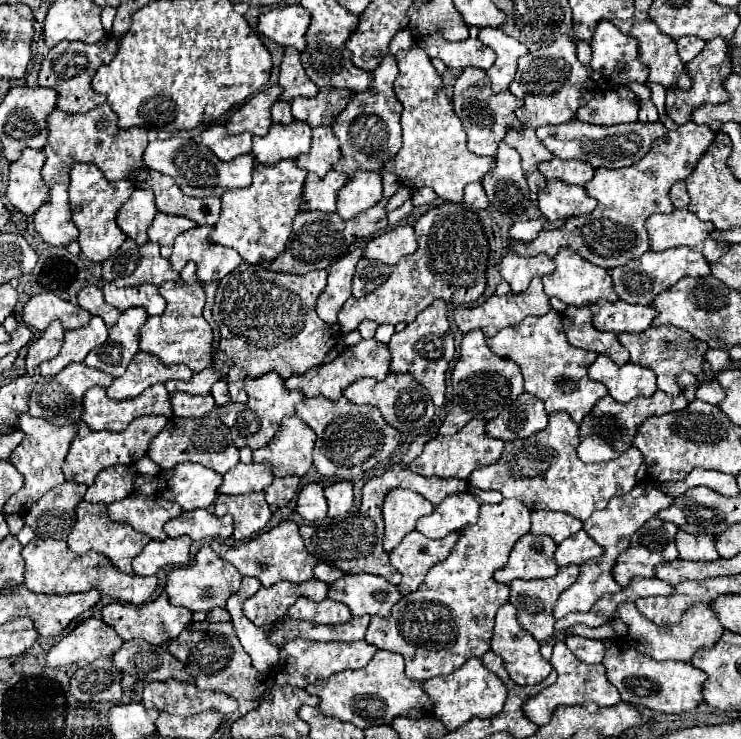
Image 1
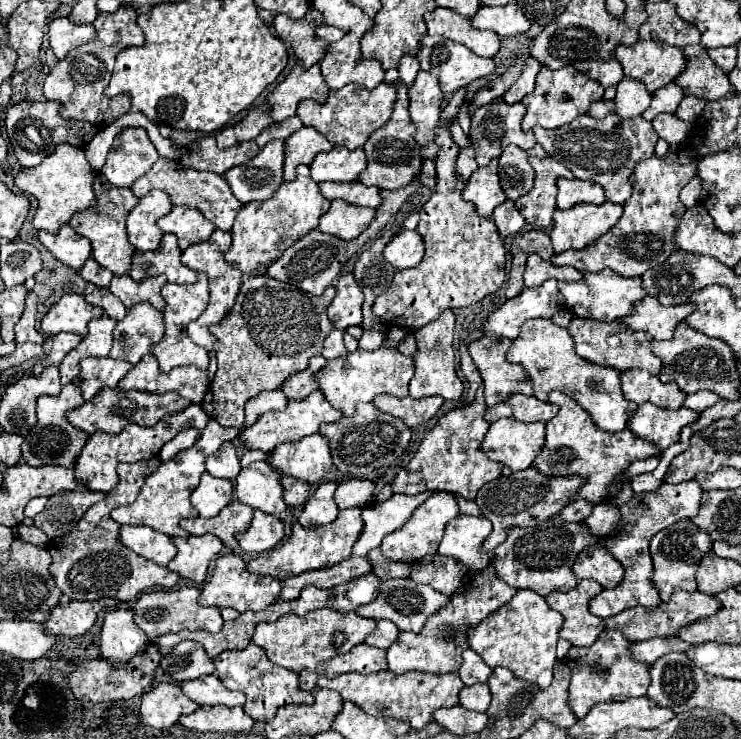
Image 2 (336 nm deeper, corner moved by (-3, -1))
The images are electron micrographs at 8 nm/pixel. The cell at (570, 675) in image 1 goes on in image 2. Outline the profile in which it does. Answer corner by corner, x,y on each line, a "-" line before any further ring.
617,630
603,632
591,648
571,648
565,662
571,668
569,704
579,718
583,718
599,702
645,696
651,684
649,666
631,656
631,642

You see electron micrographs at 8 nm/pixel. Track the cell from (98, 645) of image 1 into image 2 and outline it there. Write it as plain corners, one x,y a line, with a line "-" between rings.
113,610
105,614
101,628
101,658
127,664
147,640
149,638
143,636
133,622
131,610

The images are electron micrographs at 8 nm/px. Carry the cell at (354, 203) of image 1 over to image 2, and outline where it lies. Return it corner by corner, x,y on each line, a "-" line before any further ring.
335,200
331,202
331,210
321,216
317,230
341,240
353,240
369,226
373,218
375,218
373,208
359,208
347,204
345,200

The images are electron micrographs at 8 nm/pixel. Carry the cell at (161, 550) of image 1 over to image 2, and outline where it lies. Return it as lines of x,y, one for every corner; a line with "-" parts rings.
211,534
203,536
187,536
187,538
175,538
177,556
169,562
169,570
181,574
181,578
193,580
203,584
207,578
207,568
213,558
219,556
219,552
225,548
225,544

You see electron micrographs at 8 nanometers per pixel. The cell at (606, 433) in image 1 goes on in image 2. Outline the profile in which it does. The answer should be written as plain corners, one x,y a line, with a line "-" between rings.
641,404
631,418
629,430
641,438
649,438
655,442
657,448
669,448
679,440
679,432
683,426
693,424
699,418
699,412
693,412
689,408
679,410
667,410
659,408
655,404

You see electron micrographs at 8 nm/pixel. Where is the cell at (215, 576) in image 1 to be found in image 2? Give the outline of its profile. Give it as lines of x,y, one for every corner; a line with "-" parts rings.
221,556
215,562
213,574
209,578
209,582
203,586
201,590
201,604
203,606
217,606
217,608
235,608
237,612
245,612
245,610
263,610
267,606
271,606
281,594
281,582
273,576
259,576
259,574
251,574
247,570
247,564
241,556

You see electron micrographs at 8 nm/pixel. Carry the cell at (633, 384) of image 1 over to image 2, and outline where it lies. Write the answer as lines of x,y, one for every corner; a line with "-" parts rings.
627,370
621,374
621,384
623,384
625,398
635,404
651,402
659,408
677,410
683,406
685,400
685,392
681,392
675,382
663,384
657,380
657,376
647,372

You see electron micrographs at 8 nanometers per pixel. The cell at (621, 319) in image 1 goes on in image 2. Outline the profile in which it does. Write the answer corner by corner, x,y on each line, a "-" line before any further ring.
645,296
635,306
635,312
627,318
621,318
621,324
635,330
649,332
655,340
671,340
675,328
695,310
695,304
663,306
653,296

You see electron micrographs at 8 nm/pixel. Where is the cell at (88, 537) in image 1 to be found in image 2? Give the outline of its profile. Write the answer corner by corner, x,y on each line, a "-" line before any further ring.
121,526
121,542
159,566
167,566
177,554
171,536
147,526

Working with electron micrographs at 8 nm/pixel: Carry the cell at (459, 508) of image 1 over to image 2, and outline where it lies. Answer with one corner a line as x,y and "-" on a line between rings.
461,514
447,524
437,554
463,562
471,572
481,572
489,566
493,556
491,552
483,550
483,542
491,530
493,526
487,518

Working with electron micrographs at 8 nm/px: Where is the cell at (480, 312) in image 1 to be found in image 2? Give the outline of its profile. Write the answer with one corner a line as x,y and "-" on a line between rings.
551,278
535,288
525,288
519,296
507,300
485,322
483,332
491,336
507,336
515,340
521,326
529,318
551,318
563,306
563,296
557,288
557,280

